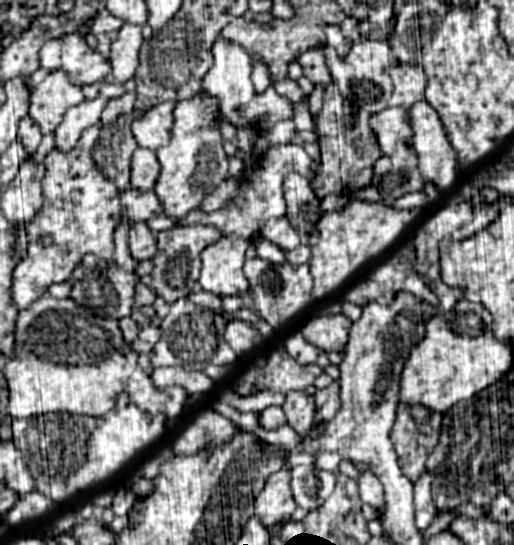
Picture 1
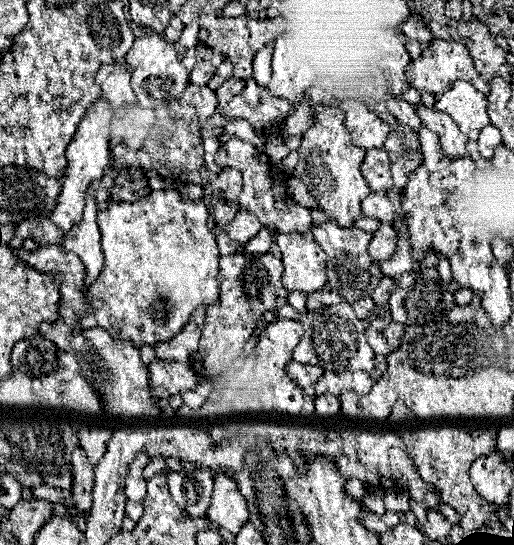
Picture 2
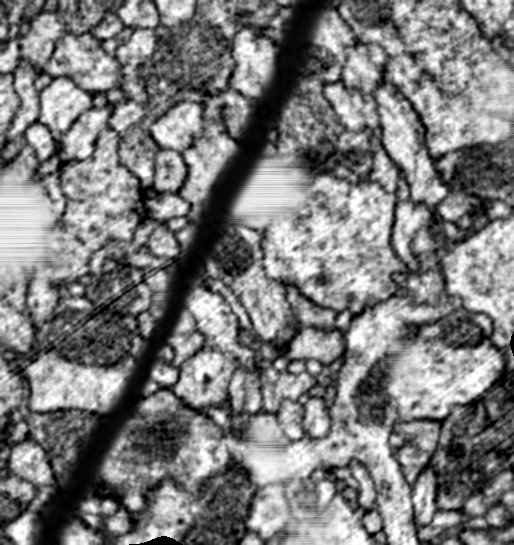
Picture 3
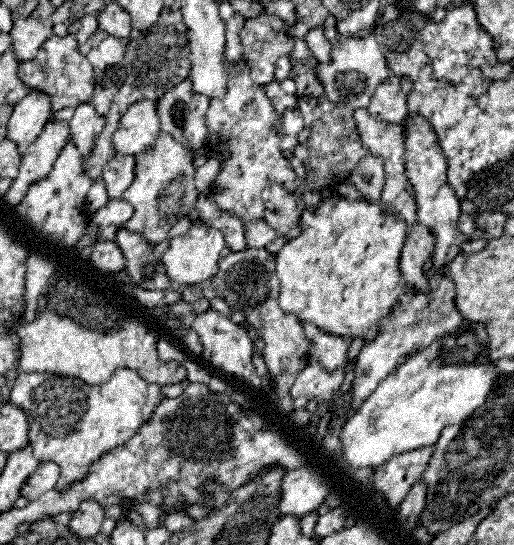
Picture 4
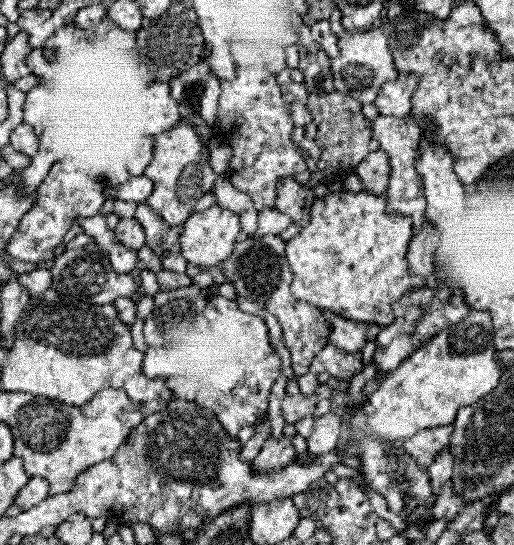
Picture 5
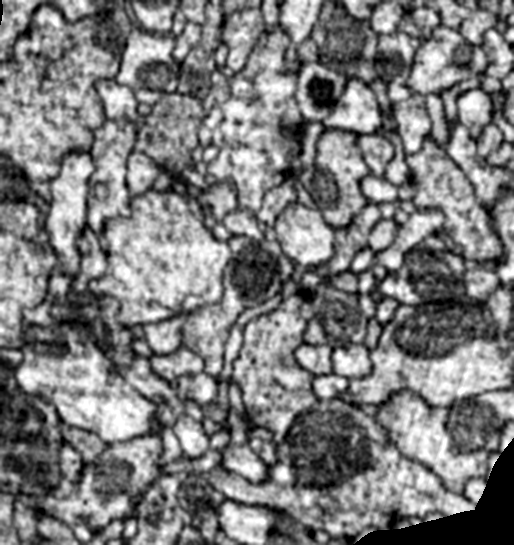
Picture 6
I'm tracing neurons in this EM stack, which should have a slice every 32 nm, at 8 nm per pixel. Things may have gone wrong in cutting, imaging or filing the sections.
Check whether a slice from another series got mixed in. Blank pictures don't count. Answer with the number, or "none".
none

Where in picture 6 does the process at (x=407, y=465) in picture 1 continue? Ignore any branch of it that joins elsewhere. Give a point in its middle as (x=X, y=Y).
(x=87, y=444)

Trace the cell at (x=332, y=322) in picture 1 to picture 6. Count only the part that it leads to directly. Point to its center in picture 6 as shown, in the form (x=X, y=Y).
(x=168, y=367)

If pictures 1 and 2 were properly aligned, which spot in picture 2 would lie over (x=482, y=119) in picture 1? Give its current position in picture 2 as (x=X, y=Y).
(x=42, y=112)

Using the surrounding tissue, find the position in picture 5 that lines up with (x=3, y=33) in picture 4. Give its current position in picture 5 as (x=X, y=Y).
(x=12, y=23)

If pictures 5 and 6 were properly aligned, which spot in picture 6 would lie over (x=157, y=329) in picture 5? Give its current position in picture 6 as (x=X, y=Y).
(x=356, y=329)

